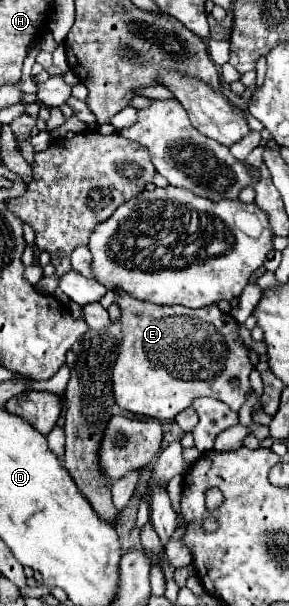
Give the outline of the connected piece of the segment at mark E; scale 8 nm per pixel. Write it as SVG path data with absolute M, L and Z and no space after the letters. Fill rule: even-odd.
M116 291L116 303L122 309L122 349L114 365L114 397L122 409L166 421L198 397L218 399L232 411L242 407L252 369L240 339L240 325L232 315L222 313L218 305L188 309L142 303L124 291ZM232 379L238 379L238 385Z

